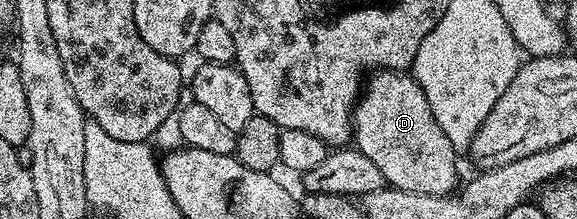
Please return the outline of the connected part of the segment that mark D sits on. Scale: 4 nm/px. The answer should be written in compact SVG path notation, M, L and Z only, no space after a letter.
M379 69L366 80L365 90L353 112L353 143L377 169L381 169L384 180L399 191L445 195L454 192L460 182L459 171L455 168L457 149L449 137L445 137L441 125L437 125L437 117L433 117L433 109L429 109L429 101L414 74Z

